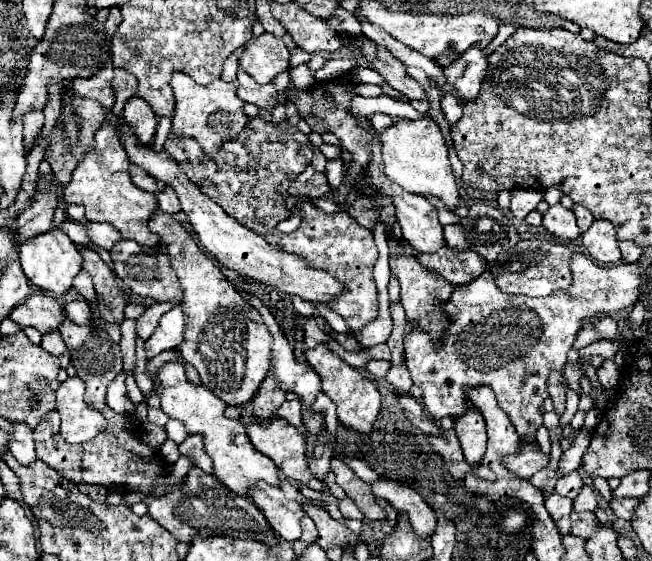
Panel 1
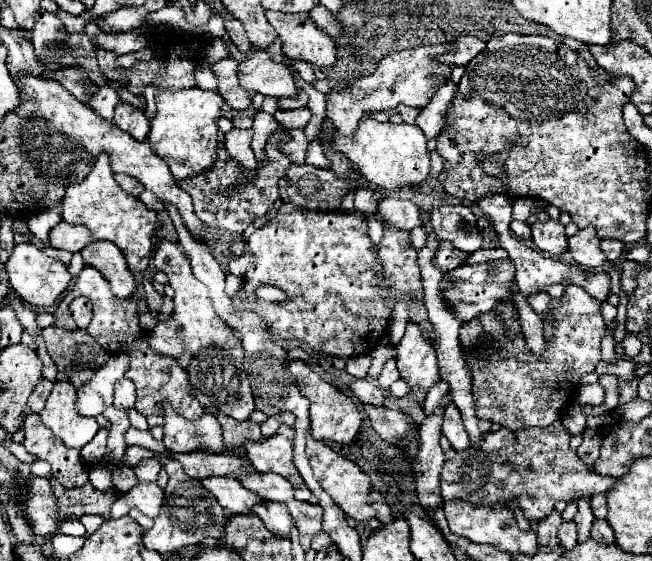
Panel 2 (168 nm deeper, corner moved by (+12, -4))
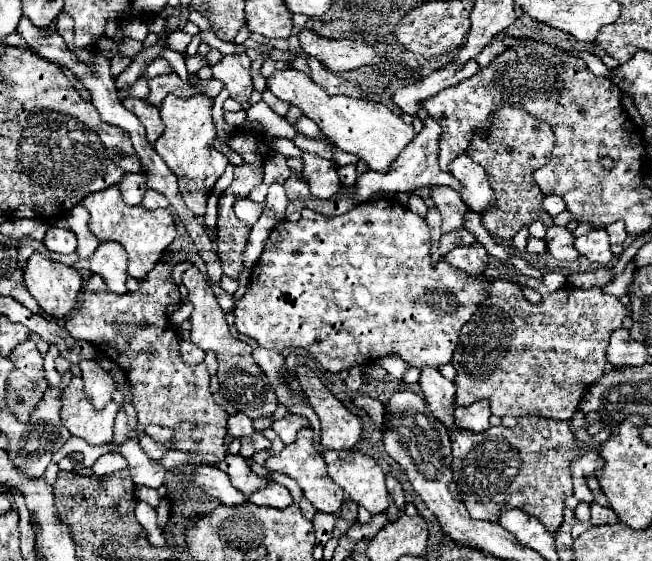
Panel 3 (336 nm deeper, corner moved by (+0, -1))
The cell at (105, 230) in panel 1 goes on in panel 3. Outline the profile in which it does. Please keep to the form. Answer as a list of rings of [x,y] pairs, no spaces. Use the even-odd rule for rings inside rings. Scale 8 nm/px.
[[[50,227],[46,231],[44,245],[56,253],[72,253],[72,251],[76,251],[76,235],[70,229]]]

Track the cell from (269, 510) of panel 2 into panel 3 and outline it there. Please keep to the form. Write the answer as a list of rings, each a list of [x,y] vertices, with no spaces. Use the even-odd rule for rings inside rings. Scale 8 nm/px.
[[[272,483],[270,487],[254,493],[250,497],[250,501],[254,501],[256,505],[266,505],[266,507],[274,507],[274,509],[286,509],[288,505],[292,505],[292,495],[286,487]]]

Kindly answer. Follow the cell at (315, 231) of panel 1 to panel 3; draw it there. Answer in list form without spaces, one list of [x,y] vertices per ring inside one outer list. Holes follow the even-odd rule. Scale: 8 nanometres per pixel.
[[[378,199],[378,201],[358,203],[354,209],[350,209],[348,213],[342,213],[338,217],[324,217],[320,213],[314,213],[312,209],[302,209],[302,217],[296,223],[288,221],[288,219],[280,221],[270,231],[266,247],[252,269],[250,285],[248,285],[244,297],[236,303],[232,313],[236,319],[236,323],[234,323],[236,329],[242,335],[256,339],[256,343],[260,347],[274,349],[280,353],[284,353],[282,349],[304,349],[306,353],[314,355],[322,363],[324,369],[328,369],[332,373],[340,373],[342,369],[350,369],[354,365],[368,365],[370,361],[376,361],[376,359],[392,355],[392,353],[400,355],[404,361],[408,361],[414,367],[420,367],[420,365],[440,367],[440,365],[446,365],[452,361],[460,329],[470,321],[470,317],[476,313],[476,309],[490,297],[488,285],[490,285],[490,281],[486,279],[486,275],[468,275],[462,269],[456,269],[442,261],[436,267],[430,265],[430,229],[426,225],[426,221],[420,215],[414,215],[412,211],[402,207],[394,199]]]

